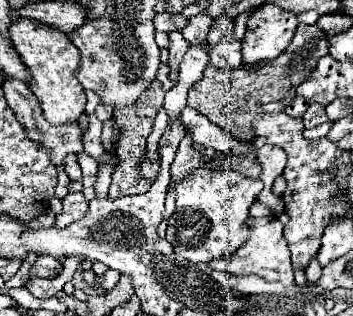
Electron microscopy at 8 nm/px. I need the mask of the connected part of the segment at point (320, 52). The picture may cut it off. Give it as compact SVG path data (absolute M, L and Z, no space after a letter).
M299 24L293 42L287 46L285 54L265 66L241 66L237 70L217 70L213 66L207 66L201 82L197 82L189 90L189 106L199 114L205 114L209 122L217 124L233 138L251 140L255 136L251 120L261 112L283 112L285 106L289 106L295 98L295 88L309 78L319 58L323 58L327 52L329 38L325 36L325 32L319 30L315 24Z

